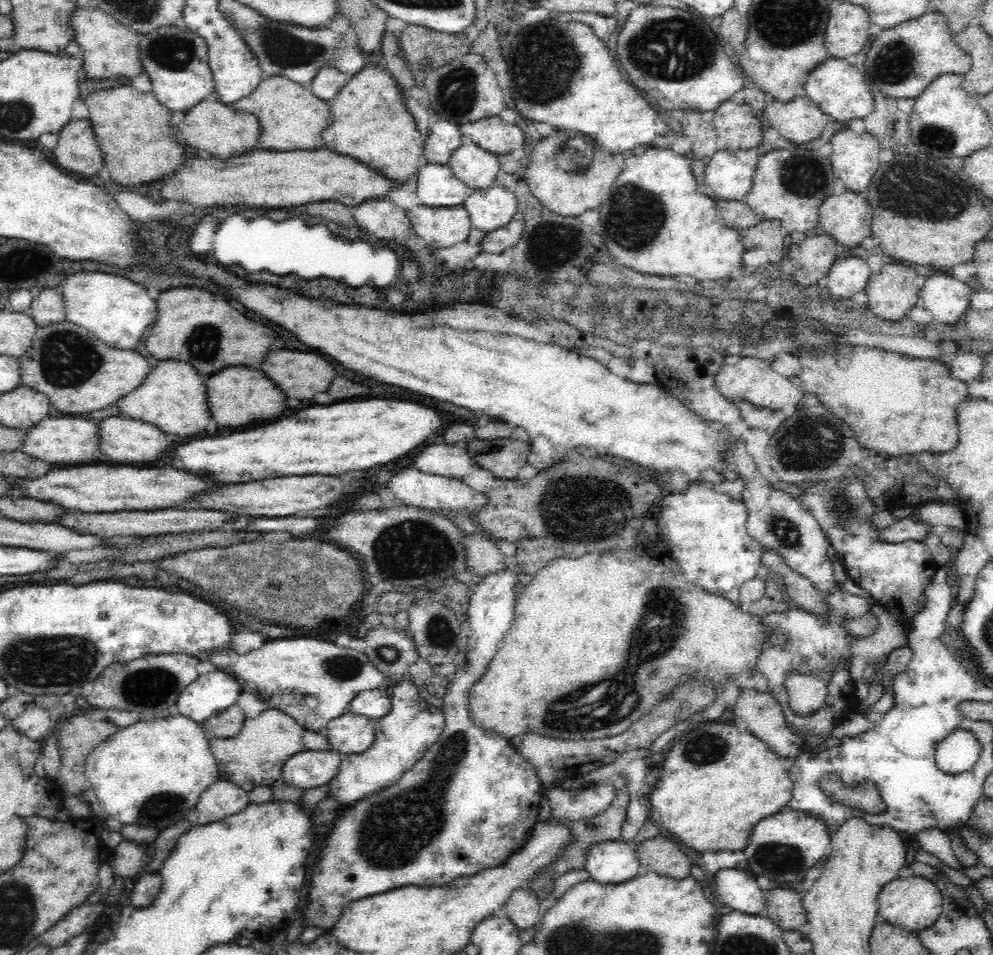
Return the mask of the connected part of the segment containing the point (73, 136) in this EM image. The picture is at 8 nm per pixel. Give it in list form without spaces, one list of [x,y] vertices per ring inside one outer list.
[[[75,119],[60,130],[57,145],[53,148],[53,160],[66,170],[94,176],[102,170],[102,151],[96,143],[92,125],[88,119]]]

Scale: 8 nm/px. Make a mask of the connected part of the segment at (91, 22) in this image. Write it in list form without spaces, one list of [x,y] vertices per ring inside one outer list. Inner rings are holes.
[[[78,8],[72,14],[72,29],[74,42],[81,49],[83,69],[89,78],[94,80],[116,80],[132,78],[145,72],[139,55],[139,33],[131,32],[116,18],[106,14],[103,10],[93,8]]]

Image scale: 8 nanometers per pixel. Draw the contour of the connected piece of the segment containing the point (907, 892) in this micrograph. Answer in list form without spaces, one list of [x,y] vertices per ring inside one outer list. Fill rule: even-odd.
[[[910,876],[909,878],[892,880],[883,887],[878,896],[878,920],[901,926],[905,930],[918,932],[927,930],[934,925],[942,913],[943,894],[933,884],[932,880],[924,877]]]

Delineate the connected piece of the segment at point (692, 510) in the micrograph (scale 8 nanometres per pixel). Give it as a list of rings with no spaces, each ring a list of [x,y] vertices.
[[[692,484],[686,494],[670,494],[660,504],[658,526],[664,534],[664,544],[670,550],[672,562],[683,572],[684,578],[706,592],[722,595],[728,600],[739,602],[739,586],[753,579],[761,567],[761,543],[750,537],[746,527],[747,510],[743,502],[730,502],[728,494],[714,492],[711,484]]]

